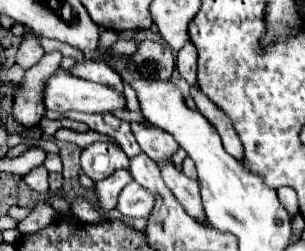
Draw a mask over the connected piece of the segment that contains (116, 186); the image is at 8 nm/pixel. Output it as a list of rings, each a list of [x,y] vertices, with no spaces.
[[[117,170],[115,174],[111,174],[109,178],[101,180],[95,188],[97,198],[99,198],[99,206],[101,210],[111,210],[117,206],[117,198],[121,194],[121,190],[131,182],[131,172],[129,170]]]

